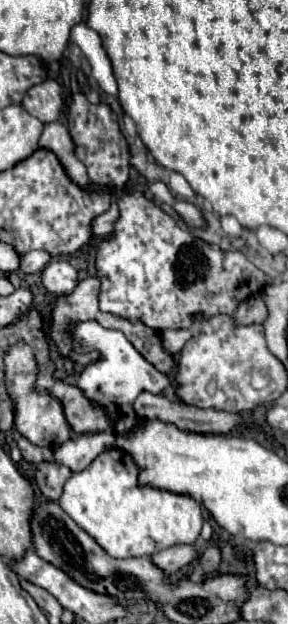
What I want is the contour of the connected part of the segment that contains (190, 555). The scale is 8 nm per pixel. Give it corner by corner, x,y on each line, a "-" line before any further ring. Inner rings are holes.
178,544
178,546
172,546
172,548
166,548
158,554
152,556
154,564
158,568
162,568
166,574
174,574
178,572
180,568
188,566
190,562
194,562
198,558
198,548
196,544

